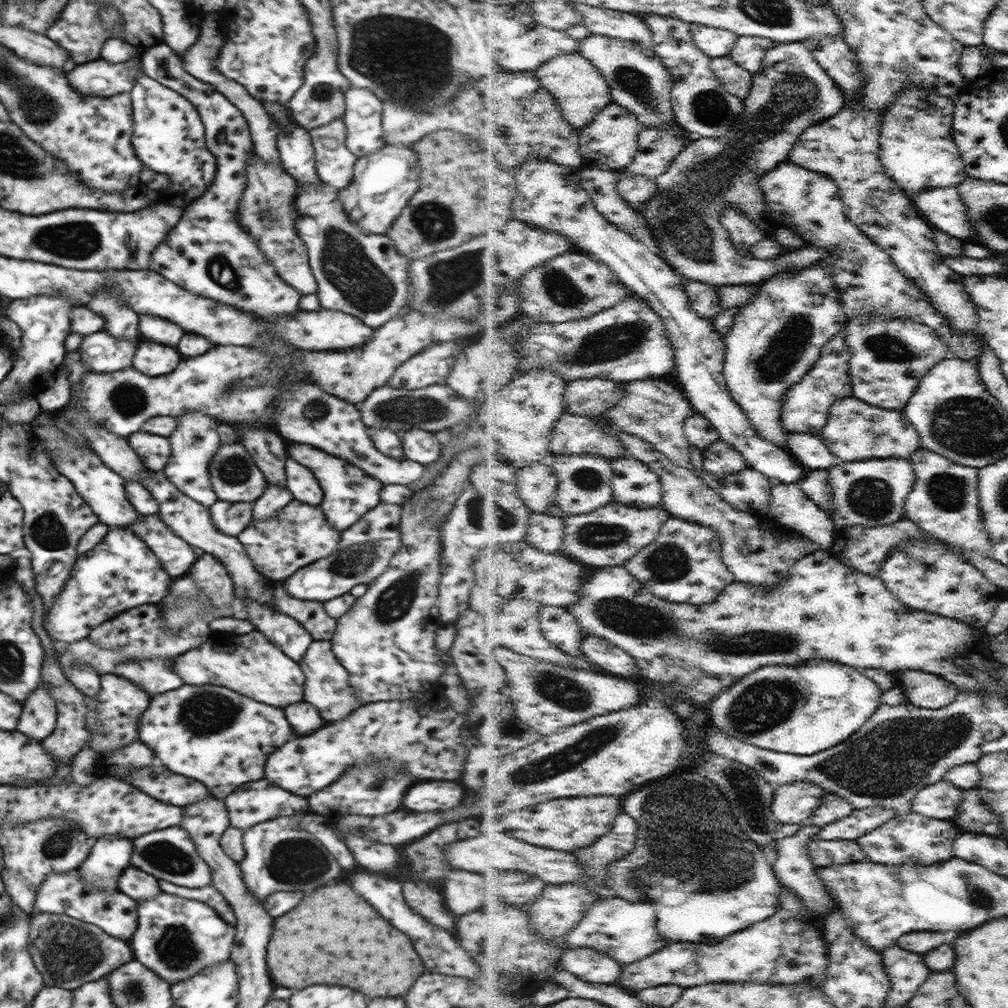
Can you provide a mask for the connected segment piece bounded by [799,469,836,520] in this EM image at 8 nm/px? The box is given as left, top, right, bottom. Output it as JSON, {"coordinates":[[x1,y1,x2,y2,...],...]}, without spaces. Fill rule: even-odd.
{"coordinates":[[831,469,811,470,799,483,806,491,806,494,815,500,822,508,828,512,828,516,834,520,836,518,835,509,835,487,831,485]]}

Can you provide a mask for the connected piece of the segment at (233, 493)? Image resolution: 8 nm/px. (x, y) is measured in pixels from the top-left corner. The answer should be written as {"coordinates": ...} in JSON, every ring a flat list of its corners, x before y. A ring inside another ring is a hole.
{"coordinates":[[238,440,221,444,208,470,218,501,252,503,260,498,268,484,251,454]]}

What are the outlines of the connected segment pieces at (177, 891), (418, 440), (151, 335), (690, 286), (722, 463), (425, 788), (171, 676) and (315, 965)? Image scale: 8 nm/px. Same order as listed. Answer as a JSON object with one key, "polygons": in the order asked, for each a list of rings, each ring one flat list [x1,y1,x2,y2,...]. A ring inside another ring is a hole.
{"polygons":[[[159,880,159,884,164,893,203,902,211,906,228,924,236,924,237,918,232,906,214,885,210,884,202,888,186,888,185,886,176,886,167,880]],[[412,429,400,432,404,458,427,465,439,458,442,444,435,433]],[[151,314,139,315,139,332,141,340,166,344,166,346,177,346,180,338,184,336,184,330,180,326]],[[684,277,684,286,687,288,688,298,691,299,692,310,696,310,696,314,702,314,706,320,715,322,715,318,724,312,720,286,692,281,688,277]],[[722,439,712,445,705,455,705,470,712,471,718,478,740,474,750,467,744,453]],[[428,782,410,788,404,796,404,806,414,812,444,812,460,804,464,788,456,782]],[[141,658,140,660,120,663,111,672,116,676,135,682,142,690,157,695,176,690,184,685,175,671,175,658]],[[348,884,322,886,314,894,300,900,296,908,274,920,274,932,268,944,268,968,274,982,298,988,312,984,338,984,364,992,370,998,376,996,400,996,408,992,414,980,424,972,422,960,412,948,412,942,400,930,394,930,364,898,360,898]]]}

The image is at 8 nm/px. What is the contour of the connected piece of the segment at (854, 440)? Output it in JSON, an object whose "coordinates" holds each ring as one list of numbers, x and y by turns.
{"coordinates":[[856,396,839,400,831,408,829,423,822,438,839,461,866,461,868,458,911,458,924,448,922,435,905,411,882,408]]}

